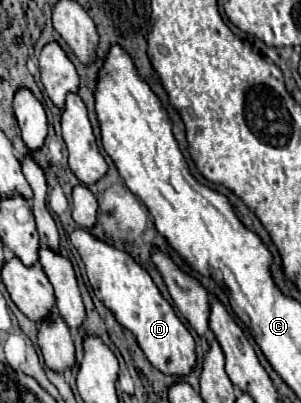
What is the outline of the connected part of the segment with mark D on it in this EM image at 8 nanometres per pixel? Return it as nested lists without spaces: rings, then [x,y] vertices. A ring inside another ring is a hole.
[[[75,229],[71,233],[71,243],[85,263],[93,293],[99,301],[103,301],[107,309],[113,311],[115,319],[137,337],[137,343],[151,365],[167,375],[187,375],[195,365],[195,341],[173,307],[159,293],[149,273],[127,253],[93,237],[87,229]]]

